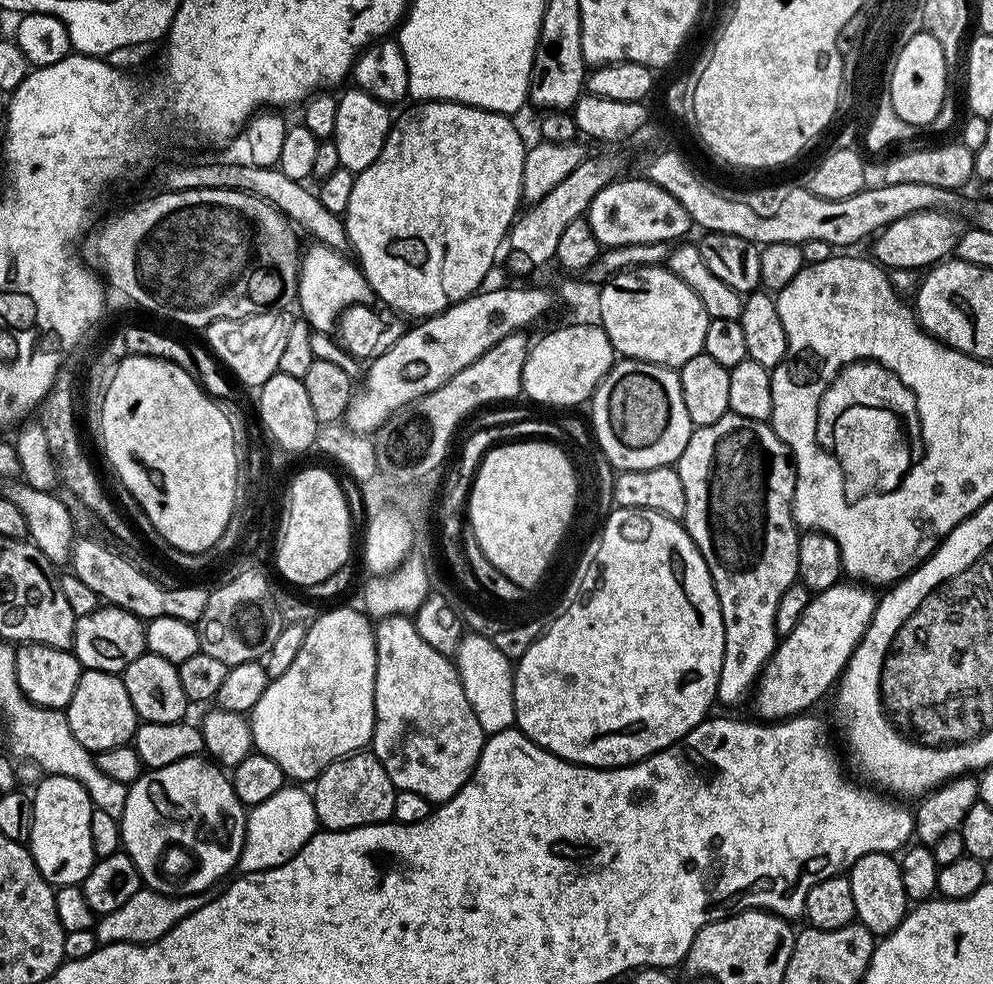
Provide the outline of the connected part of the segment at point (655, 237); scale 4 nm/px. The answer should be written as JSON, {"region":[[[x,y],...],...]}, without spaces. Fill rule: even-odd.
{"region":[[[617,178],[607,184],[590,202],[586,219],[590,230],[594,230],[594,238],[605,249],[630,246],[634,243],[656,243],[662,241],[676,242],[690,229],[690,221],[686,210],[666,190],[654,186],[648,180],[623,180]]]}

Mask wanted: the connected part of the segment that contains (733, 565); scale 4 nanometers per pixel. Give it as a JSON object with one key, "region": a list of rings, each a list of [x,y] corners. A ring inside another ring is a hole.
{"region":[[[729,411],[718,418],[718,422],[710,422],[710,426],[693,427],[690,442],[686,442],[686,450],[682,450],[674,467],[678,478],[682,478],[682,490],[686,490],[682,523],[710,570],[722,610],[724,657],[716,700],[724,704],[740,704],[744,695],[753,691],[768,659],[776,653],[778,602],[782,602],[782,594],[797,583],[800,575],[798,542],[801,533],[792,517],[796,470],[788,448],[782,438],[778,438],[771,423],[742,418]]]}

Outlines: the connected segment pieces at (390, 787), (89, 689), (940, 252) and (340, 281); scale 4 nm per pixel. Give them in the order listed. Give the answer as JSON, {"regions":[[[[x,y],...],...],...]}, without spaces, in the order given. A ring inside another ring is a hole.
{"regions":[[[[368,750],[351,752],[349,756],[326,766],[324,773],[316,777],[311,789],[319,827],[337,834],[351,828],[389,823],[394,814],[397,791],[380,759]]],[[[81,671],[66,715],[74,738],[78,738],[78,742],[82,742],[82,746],[93,754],[125,747],[135,737],[138,727],[134,702],[130,702],[130,694],[126,694],[123,679],[110,672]]],[[[918,210],[880,229],[871,241],[873,244],[870,256],[885,270],[893,270],[892,268],[927,270],[933,264],[939,264],[941,260],[949,259],[955,253],[958,242],[964,236],[965,231],[965,221],[955,212]]],[[[312,242],[308,249],[303,249],[298,260],[298,279],[296,295],[298,308],[301,308],[303,319],[313,332],[335,333],[345,312],[356,304],[365,306],[373,303],[372,287],[364,273],[348,256],[328,248],[322,243]]]]}

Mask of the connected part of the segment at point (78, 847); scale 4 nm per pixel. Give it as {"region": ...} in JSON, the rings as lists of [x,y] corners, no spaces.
{"region":[[[65,776],[43,777],[44,781],[31,793],[34,806],[34,830],[30,851],[42,878],[53,886],[83,885],[98,857],[90,838],[92,800],[88,792],[74,778]]]}

